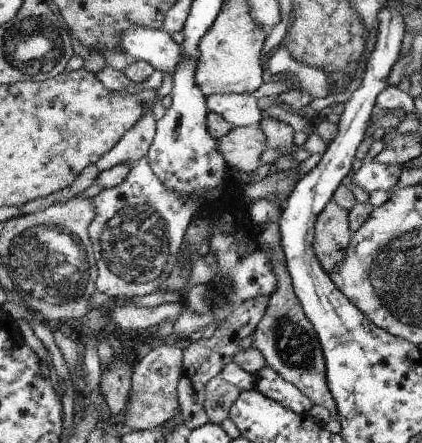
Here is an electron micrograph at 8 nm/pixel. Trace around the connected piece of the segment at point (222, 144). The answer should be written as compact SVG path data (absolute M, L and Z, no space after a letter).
M233 126L225 138L217 139L219 151L233 171L255 171L261 163L261 153L268 149L263 129L256 126Z

